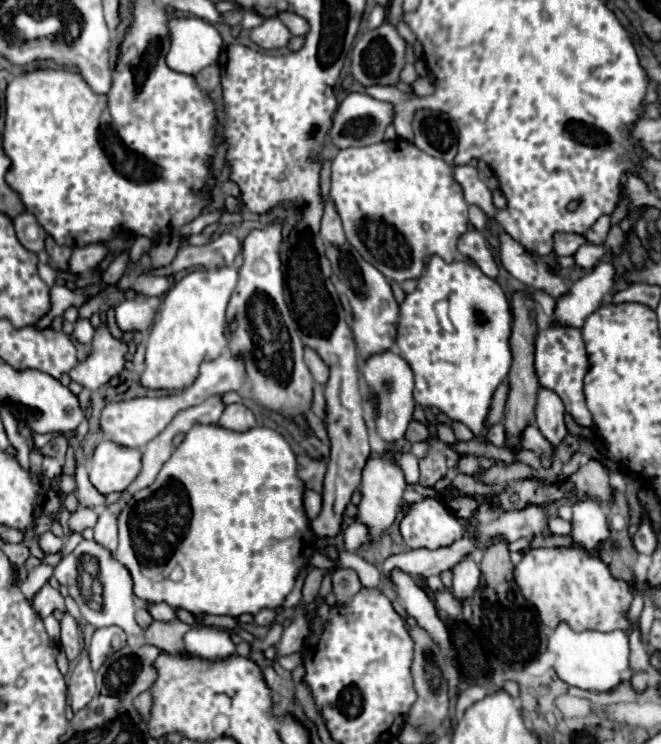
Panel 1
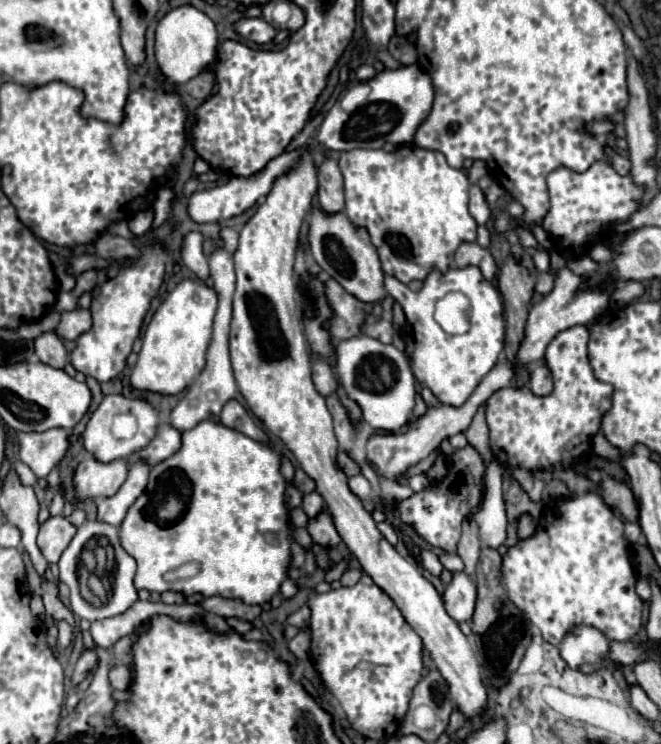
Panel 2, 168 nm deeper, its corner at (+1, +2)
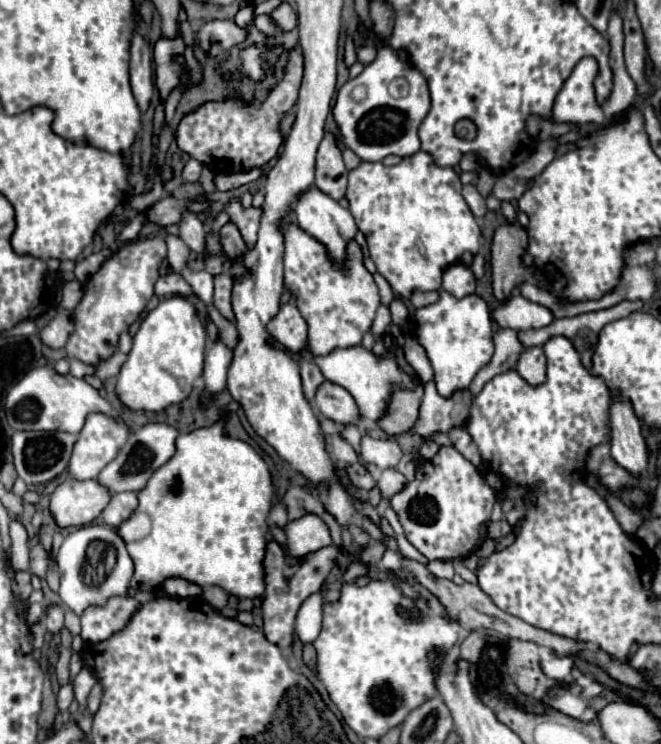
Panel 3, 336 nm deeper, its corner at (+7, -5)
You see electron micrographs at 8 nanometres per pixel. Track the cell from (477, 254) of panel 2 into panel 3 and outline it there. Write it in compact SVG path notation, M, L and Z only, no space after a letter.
M451 265L443 275L443 291L453 293L453 297L467 297L475 293L475 277L469 267Z

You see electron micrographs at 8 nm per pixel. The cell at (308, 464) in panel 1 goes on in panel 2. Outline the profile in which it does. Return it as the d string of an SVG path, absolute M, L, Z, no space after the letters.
M295 468L295 480L293 480L293 484L295 484L303 494L315 490L315 480L311 480L301 468Z

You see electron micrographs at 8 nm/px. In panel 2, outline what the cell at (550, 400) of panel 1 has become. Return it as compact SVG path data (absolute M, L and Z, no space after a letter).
M537 366L531 372L531 378L529 378L527 386L531 388L531 392L535 396L547 396L553 390L553 378L551 378L551 374L549 374L549 370L545 366Z

